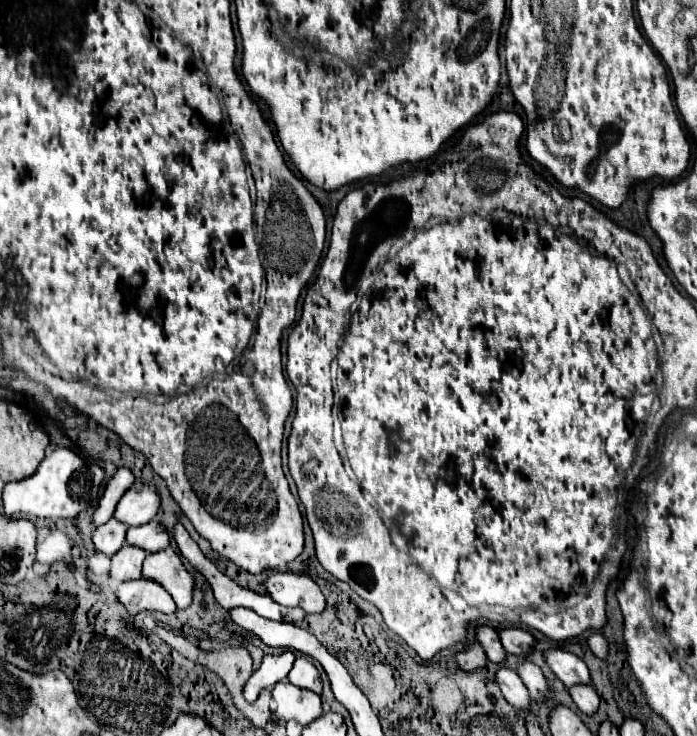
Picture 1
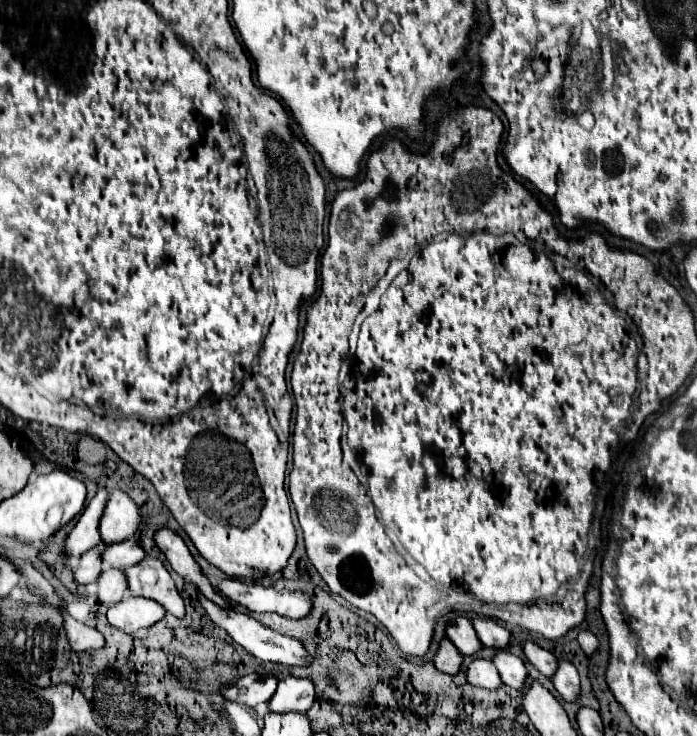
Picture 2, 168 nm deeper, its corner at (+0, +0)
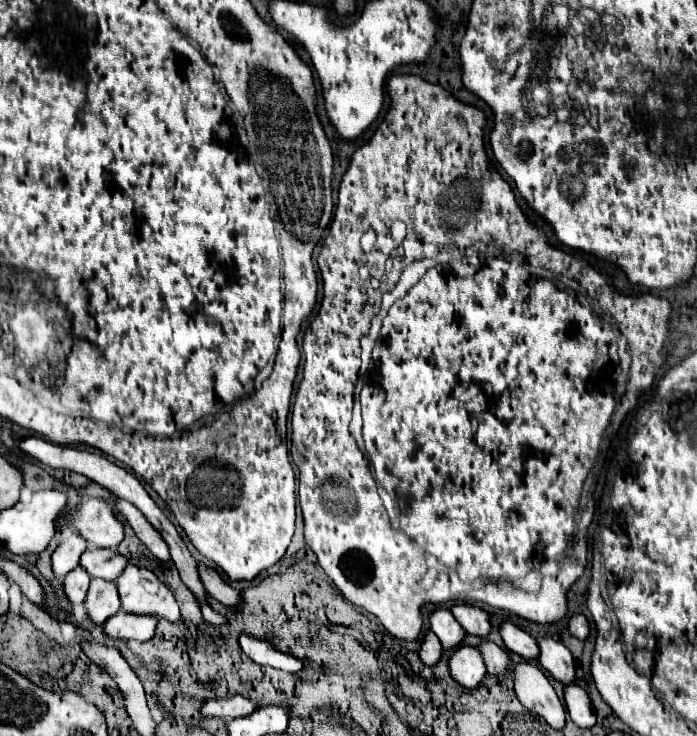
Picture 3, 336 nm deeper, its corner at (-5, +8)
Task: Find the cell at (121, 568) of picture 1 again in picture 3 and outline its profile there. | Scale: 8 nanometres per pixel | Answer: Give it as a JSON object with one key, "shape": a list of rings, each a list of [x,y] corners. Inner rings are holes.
{"shape":[[[91,579],[89,593],[85,599],[85,613],[95,625],[103,625],[109,617],[119,611],[119,595],[115,583],[101,583],[101,579]]]}

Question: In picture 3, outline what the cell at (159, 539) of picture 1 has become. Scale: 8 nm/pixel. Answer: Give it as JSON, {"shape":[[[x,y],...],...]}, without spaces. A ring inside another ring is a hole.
{"shape":[[[87,549],[81,555],[79,565],[89,573],[89,577],[99,577],[105,581],[115,581],[121,571],[127,565],[127,559],[123,555],[117,555],[115,551],[97,551],[97,549]]]}

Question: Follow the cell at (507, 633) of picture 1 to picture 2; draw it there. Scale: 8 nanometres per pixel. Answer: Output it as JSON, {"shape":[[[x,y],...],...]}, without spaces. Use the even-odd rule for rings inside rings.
{"shape":[[[474,619],[474,629],[478,631],[478,637],[482,639],[482,643],[486,647],[494,647],[494,649],[508,649],[510,647],[510,631],[500,627],[496,621],[492,619]]]}

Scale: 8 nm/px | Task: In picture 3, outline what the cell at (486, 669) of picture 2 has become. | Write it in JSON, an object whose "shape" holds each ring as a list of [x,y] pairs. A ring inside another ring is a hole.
{"shape":[[[469,645],[457,647],[455,653],[449,657],[447,665],[453,681],[457,681],[467,689],[477,687],[485,675],[483,659],[479,659],[479,651],[475,651],[475,647],[469,647]]]}

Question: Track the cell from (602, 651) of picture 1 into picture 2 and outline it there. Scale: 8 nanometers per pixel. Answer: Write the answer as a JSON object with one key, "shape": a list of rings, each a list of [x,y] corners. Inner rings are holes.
{"shape":[[[582,631],[582,633],[578,635],[578,643],[580,643],[580,647],[582,647],[582,651],[584,651],[586,655],[596,653],[598,647],[600,647],[600,643],[598,643],[598,639],[596,639],[596,635],[594,635],[592,631]]]}

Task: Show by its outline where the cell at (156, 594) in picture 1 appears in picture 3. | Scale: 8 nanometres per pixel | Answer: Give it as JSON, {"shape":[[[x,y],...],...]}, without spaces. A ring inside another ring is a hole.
{"shape":[[[119,611],[117,615],[113,615],[111,619],[107,619],[103,633],[111,639],[121,639],[121,641],[149,641],[155,633],[155,625],[157,619],[151,617],[143,617],[143,615],[123,615],[123,611]]]}

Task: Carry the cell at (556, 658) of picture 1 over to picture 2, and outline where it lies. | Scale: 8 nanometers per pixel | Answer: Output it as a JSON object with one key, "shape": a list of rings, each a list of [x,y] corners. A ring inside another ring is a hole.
{"shape":[[[526,641],[522,647],[524,647],[524,655],[528,657],[528,661],[530,661],[542,675],[550,677],[550,675],[554,675],[554,673],[558,671],[558,661],[560,661],[560,659],[558,659],[554,653],[550,653],[550,651],[538,647],[538,645],[532,643],[532,641]]]}

